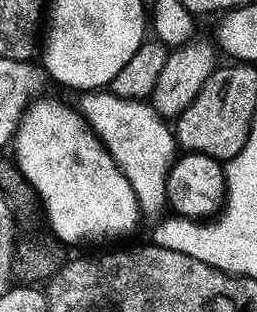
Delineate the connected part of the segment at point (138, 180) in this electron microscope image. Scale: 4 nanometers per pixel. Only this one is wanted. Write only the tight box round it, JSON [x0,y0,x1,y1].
[77,90,177,217]

